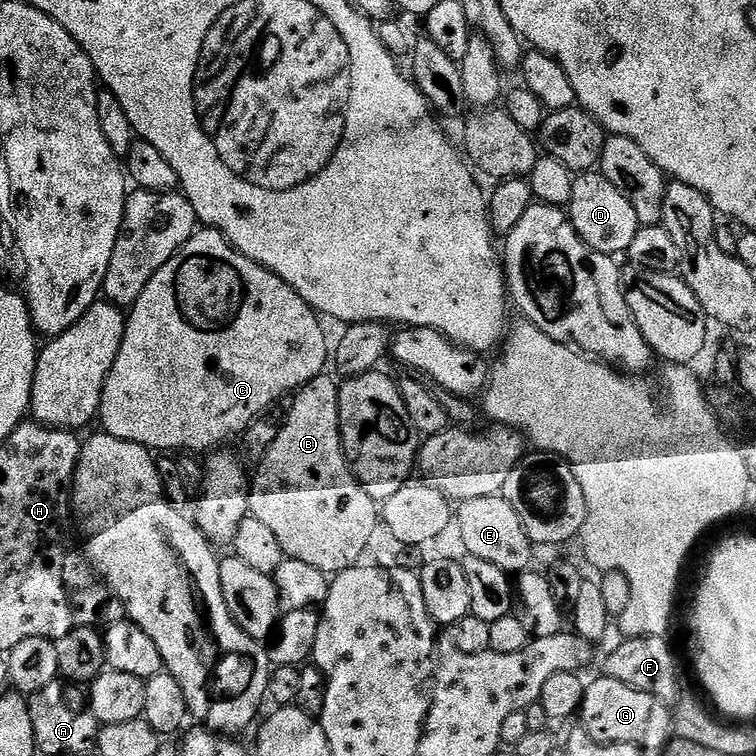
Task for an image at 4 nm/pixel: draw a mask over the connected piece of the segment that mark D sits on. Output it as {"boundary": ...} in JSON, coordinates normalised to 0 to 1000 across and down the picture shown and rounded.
{"boundary":[[[792,225],[769,228],[761,234],[749,279],[770,320],[808,340],[813,340],[815,333],[829,335],[833,320],[839,320],[839,310],[849,300],[844,283],[839,283],[839,272],[833,272],[833,262],[828,262],[828,257]]]}

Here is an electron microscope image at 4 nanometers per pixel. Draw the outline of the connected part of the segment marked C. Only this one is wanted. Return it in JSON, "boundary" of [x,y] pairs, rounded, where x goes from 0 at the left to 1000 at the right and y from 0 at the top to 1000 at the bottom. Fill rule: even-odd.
{"boundary":[[[261,304],[198,368],[193,384],[183,389],[167,418],[167,442],[161,447],[161,458],[156,463],[156,474],[151,474],[151,484],[140,500],[140,511],[135,516],[131,560],[142,575],[161,579],[167,585],[185,587],[206,601],[275,601],[282,595],[298,591],[300,582],[321,578],[323,570],[351,545],[356,544],[377,524],[385,525],[401,513],[417,497],[425,496],[437,481],[437,450],[429,440],[425,419],[406,399],[373,368],[368,368],[356,354],[349,354],[328,339],[323,339],[300,317],[292,307],[284,304]]]}

